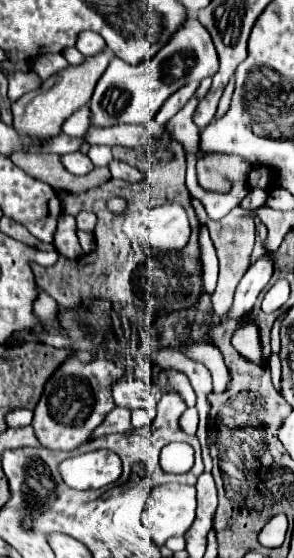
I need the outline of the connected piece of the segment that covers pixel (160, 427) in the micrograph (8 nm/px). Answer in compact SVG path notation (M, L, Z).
M165 387L165 389L163 389L163 397L161 397L161 401L157 403L157 415L155 415L155 419L151 421L151 425L147 425L147 427L143 427L143 429L131 429L131 431L127 431L127 433L115 433L115 435L111 437L111 447L113 447L113 451L115 451L117 455L121 455L121 459L135 459L135 463L145 463L145 467L151 467L153 475L157 475L155 479L161 479L161 473L163 473L163 469L161 469L161 465L159 465L159 453L161 453L161 449L163 449L167 443L185 441L185 443L189 443L189 445L195 449L195 465L193 465L193 469L189 469L187 475L169 475L169 473L163 473L163 475L165 475L165 483L169 483L169 481L181 481L181 483L195 485L195 483L197 483L197 477L203 473L203 461L201 461L201 449L199 449L197 437L183 433L183 431L179 429L179 425L177 425L177 419L181 417L181 413L183 413L185 409L187 409L187 405L185 405L183 397L181 397L177 391Z

